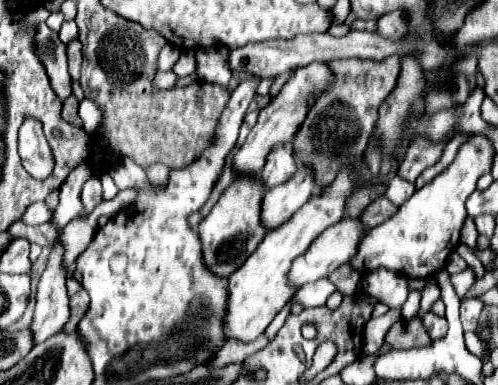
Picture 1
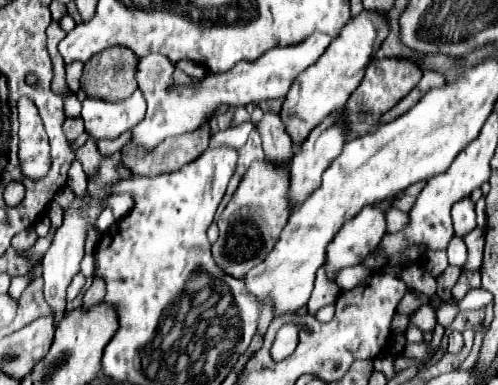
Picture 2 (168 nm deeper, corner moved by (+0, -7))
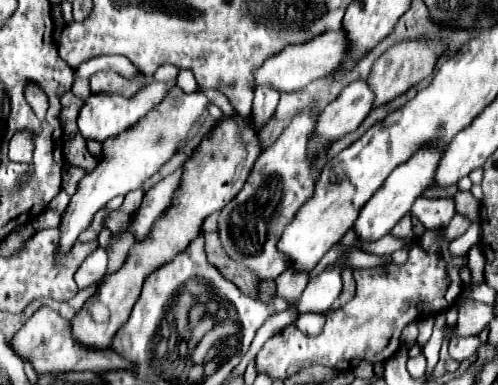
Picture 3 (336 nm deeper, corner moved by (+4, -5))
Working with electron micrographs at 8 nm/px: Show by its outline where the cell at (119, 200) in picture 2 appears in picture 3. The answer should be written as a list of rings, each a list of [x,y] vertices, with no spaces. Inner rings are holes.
[[[260,85],[260,89],[256,89],[254,107],[252,107],[252,123],[256,129],[262,129],[266,125],[266,121],[274,115],[278,97],[280,97],[278,91],[268,89],[268,85]]]

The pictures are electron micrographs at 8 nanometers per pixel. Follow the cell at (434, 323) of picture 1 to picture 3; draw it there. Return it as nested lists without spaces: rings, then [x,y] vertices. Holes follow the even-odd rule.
[[[452,337],[450,339],[450,357],[456,361],[464,361],[478,353],[482,341],[480,337]]]

